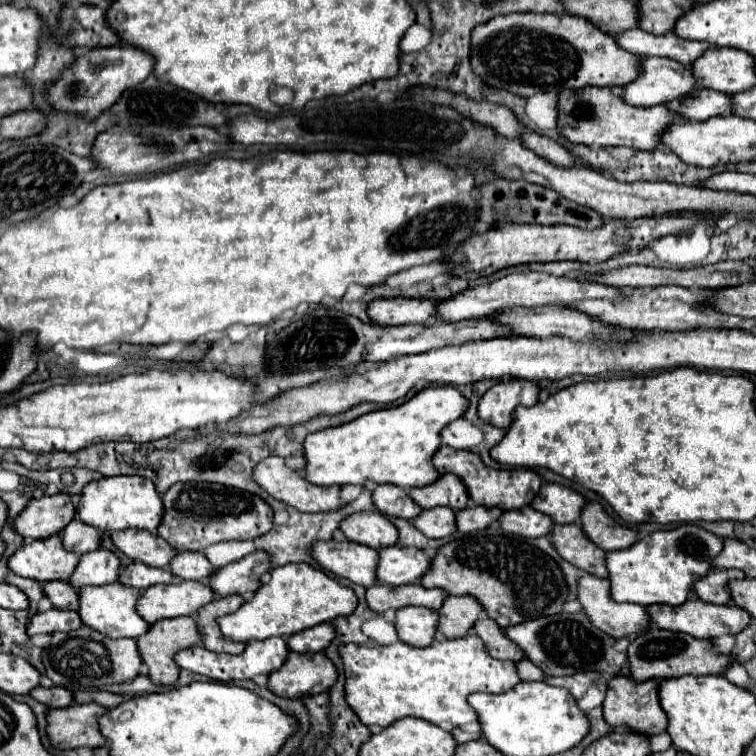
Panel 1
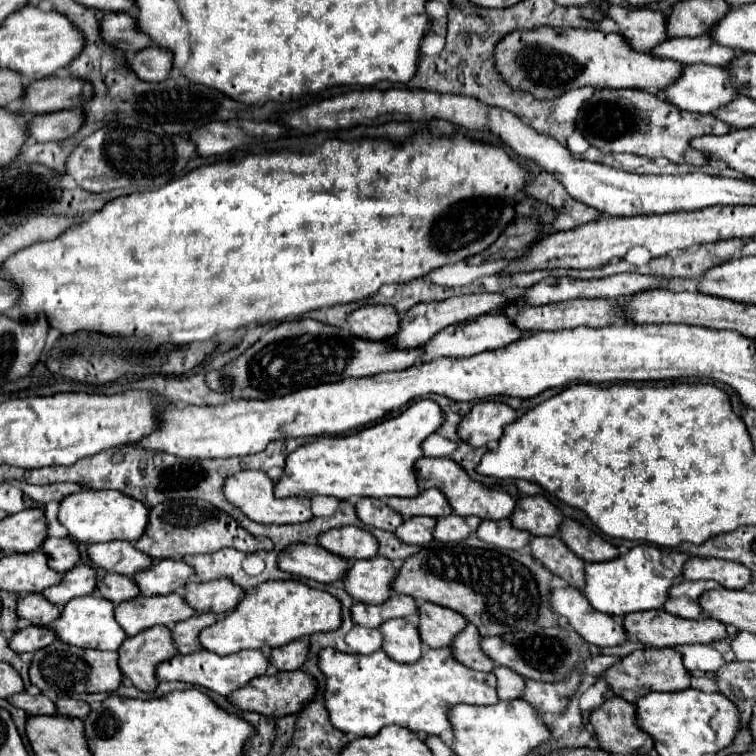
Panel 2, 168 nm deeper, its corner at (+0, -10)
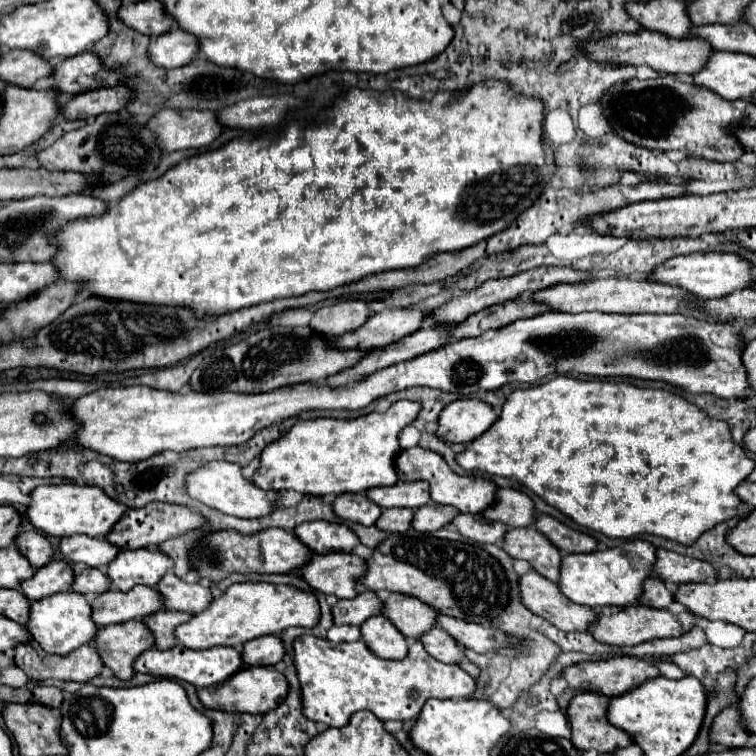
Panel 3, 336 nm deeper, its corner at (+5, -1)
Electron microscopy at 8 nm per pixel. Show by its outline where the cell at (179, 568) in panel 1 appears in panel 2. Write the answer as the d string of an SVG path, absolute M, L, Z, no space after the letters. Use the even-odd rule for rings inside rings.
M160 559L154 561L152 567L138 571L134 575L136 585L140 587L140 595L168 595L186 585L186 581L194 575L194 569L188 567L182 559Z

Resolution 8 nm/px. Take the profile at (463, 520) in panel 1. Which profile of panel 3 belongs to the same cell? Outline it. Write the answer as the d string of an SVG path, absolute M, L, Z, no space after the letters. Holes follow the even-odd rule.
M427 504L415 510L415 522L413 528L419 532L435 532L443 526L447 526L457 514L461 514L453 506L441 506L441 504Z

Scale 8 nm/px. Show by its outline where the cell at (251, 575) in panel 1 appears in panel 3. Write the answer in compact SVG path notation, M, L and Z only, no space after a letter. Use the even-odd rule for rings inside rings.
M173 572L165 574L157 586L163 596L167 610L181 610L189 614L199 614L213 602L213 594L209 586L189 584L177 578Z

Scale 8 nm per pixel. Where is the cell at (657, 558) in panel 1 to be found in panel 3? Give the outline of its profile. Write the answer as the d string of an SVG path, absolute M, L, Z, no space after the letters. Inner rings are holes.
M641 538L627 540L621 546L591 552L591 554L567 554L561 562L561 592L575 604L603 608L603 606L631 606L637 604L643 594L643 580L655 566L657 548Z

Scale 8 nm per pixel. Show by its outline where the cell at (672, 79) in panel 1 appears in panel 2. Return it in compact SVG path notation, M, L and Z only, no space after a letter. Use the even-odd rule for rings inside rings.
M696 63L682 71L678 81L664 93L670 103L676 103L676 107L682 107L684 111L716 113L718 107L728 105L740 95L726 67Z

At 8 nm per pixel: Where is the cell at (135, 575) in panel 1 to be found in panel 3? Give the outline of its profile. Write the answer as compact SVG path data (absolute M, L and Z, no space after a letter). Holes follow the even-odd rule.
M83 568L79 570L75 582L73 582L73 590L81 592L81 594L103 594L111 588L111 578L101 572L99 568Z

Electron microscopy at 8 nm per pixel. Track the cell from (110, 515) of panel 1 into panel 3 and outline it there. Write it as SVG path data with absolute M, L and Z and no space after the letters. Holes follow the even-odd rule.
M73 482L59 486L39 486L31 492L31 504L27 508L27 516L31 524L43 534L51 534L57 538L85 534L91 538L105 538L113 526L123 518L129 508L113 498L109 498L99 486L79 486Z

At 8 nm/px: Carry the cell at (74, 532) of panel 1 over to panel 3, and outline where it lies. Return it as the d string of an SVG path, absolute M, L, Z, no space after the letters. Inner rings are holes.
M37 530L21 532L17 536L15 544L17 544L19 552L27 556L27 560L31 562L31 566L35 570L45 566L53 558L53 546L51 546L51 542L41 532L37 532Z

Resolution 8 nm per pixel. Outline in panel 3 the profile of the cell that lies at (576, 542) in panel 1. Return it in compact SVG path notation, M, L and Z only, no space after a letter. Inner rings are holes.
M535 526L531 528L509 528L503 550L513 558L523 558L545 578L559 582L561 552L553 546Z

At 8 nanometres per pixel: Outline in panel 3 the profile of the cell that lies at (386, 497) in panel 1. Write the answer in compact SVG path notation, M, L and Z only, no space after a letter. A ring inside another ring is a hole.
M341 494L333 502L335 514L347 522L359 522L363 526L371 526L381 516L381 508L367 498L367 494Z

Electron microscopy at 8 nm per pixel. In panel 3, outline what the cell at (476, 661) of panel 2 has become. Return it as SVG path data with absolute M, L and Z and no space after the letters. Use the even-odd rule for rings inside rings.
M433 628L429 630L429 634L423 634L423 638L419 638L419 642L423 642L425 650L447 664L461 664L465 660L463 648L459 646L459 642L455 642L455 638L451 638L443 628Z

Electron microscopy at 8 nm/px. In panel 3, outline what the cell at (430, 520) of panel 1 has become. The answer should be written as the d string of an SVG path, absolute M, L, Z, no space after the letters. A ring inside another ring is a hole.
M387 508L383 510L379 522L375 522L385 532L407 532L413 522L413 510L411 508Z

